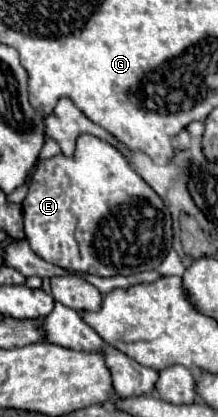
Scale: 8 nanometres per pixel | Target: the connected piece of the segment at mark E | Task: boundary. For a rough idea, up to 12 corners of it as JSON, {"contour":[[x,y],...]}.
{"contour":[[109,142],[39,164],[25,236],[69,272],[157,270],[169,208]]}

